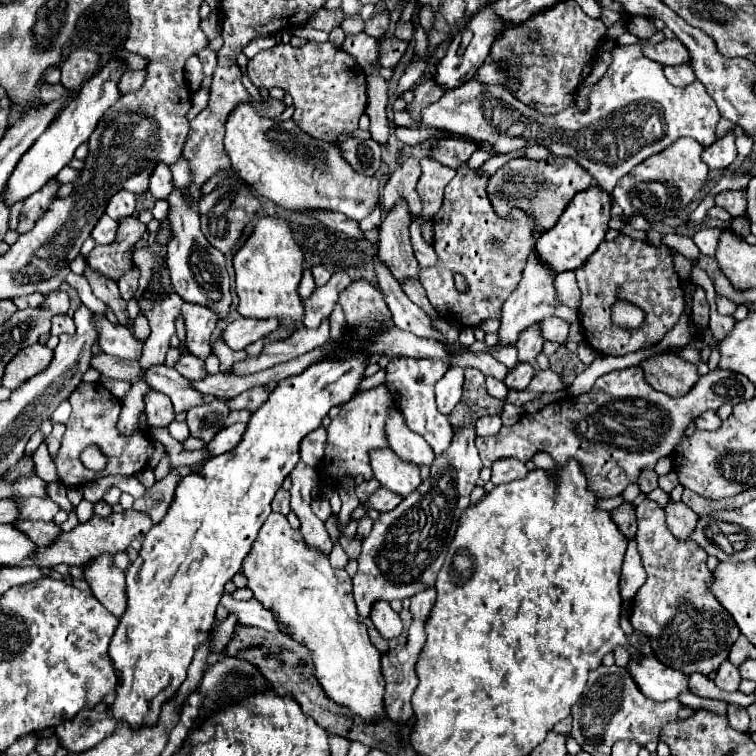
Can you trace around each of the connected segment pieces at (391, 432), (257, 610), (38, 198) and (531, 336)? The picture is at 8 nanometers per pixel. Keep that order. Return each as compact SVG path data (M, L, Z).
M393 407L389 411L387 423L385 423L385 435L389 441L389 447L403 459L413 461L415 465L431 465L435 453L431 451L431 447L425 443L425 439L417 433L413 433L403 415L397 411L397 407Z
M227 593L221 597L221 605L227 609L229 615L235 615L239 623L243 625L255 625L255 627L263 627L265 631L271 633L279 633L277 623L271 619L271 611L265 609L257 599L249 599L249 601L237 601L231 599Z
M51 179L47 185L43 185L37 193L33 193L21 209L21 217L19 217L19 225L17 225L17 233L23 235L27 231L31 231L31 227L35 225L37 219L43 217L43 213L47 211L47 207L55 201L55 191L57 191L57 183Z
M539 323L531 325L529 329L525 329L525 331L519 335L519 341L517 341L519 363L529 363L529 365L533 365L535 375L541 371L539 365L535 363L537 355L541 353L541 347L543 347L543 339L541 339L541 333L539 333Z

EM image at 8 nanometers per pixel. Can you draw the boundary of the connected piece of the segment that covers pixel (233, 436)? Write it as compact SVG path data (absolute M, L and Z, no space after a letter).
M235 423L235 425L229 425L223 431L219 431L215 435L215 439L207 445L207 449L211 451L211 455L221 455L221 453L233 449L239 443L239 439L243 437L245 427L247 427L245 423Z

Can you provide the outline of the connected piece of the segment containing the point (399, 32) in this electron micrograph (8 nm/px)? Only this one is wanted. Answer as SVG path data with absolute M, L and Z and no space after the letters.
M399 19L395 25L395 37L403 39L403 41L411 41L413 39L413 23Z

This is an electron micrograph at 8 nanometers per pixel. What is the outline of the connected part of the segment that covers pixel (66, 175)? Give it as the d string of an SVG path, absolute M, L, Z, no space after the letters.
M65 166L55 177L60 184L75 183L81 172L69 166Z

